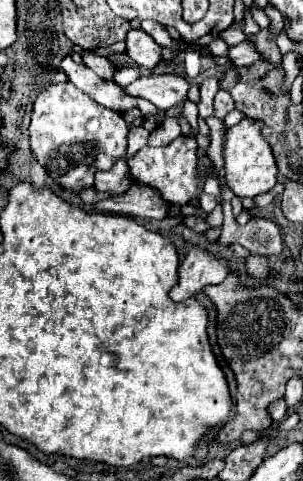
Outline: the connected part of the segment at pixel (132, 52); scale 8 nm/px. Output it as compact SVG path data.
M131 29L127 33L127 53L129 57L145 67L145 69L155 69L161 63L161 45L155 43L153 37L149 37L143 29Z

